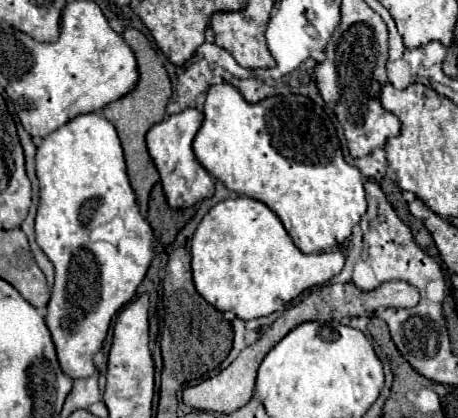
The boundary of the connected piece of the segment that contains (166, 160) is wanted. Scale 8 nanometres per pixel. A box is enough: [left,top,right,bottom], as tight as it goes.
[147,108,215,208]

